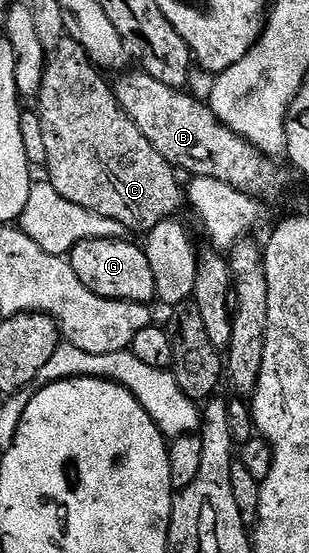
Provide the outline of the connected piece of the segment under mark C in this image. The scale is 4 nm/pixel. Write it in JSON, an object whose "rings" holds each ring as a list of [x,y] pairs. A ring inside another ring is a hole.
{"rings":[[[65,37],[58,45],[58,49],[54,49],[47,56],[47,63],[44,66],[44,76],[42,77],[41,89],[38,96],[38,114],[42,123],[42,134],[46,141],[46,164],[47,182],[54,185],[54,189],[58,189],[58,193],[62,193],[62,197],[66,197],[66,201],[74,201],[74,205],[82,205],[82,209],[86,209],[90,213],[98,213],[98,217],[110,217],[110,221],[118,221],[123,225],[125,232],[141,231],[147,233],[153,231],[162,221],[179,216],[181,213],[180,206],[183,208],[186,203],[186,191],[180,187],[181,176],[178,174],[177,168],[166,161],[166,157],[162,157],[162,153],[158,153],[158,149],[154,149],[154,145],[150,145],[150,141],[146,141],[146,137],[142,137],[142,129],[138,129],[134,125],[134,121],[123,111],[122,105],[116,100],[116,92],[113,84],[103,79],[101,68],[93,63],[92,58],[86,53],[86,49],[82,49],[82,45],[78,45],[78,41]]]}

